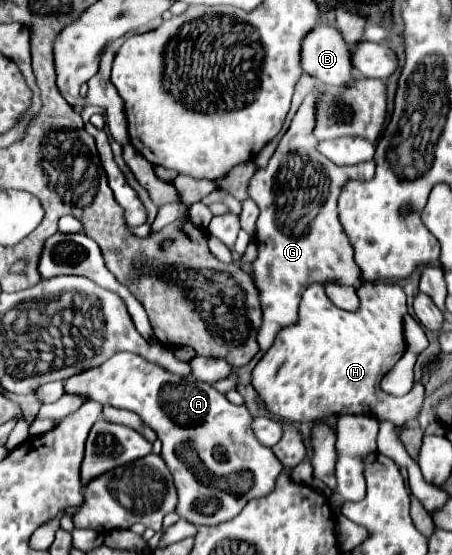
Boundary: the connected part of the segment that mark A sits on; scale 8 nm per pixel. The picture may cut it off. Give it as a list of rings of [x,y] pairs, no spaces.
[[[118,352],[116,356],[112,356],[112,360],[106,360],[102,366],[90,368],[64,380],[64,388],[66,392],[82,394],[88,400],[96,400],[100,404],[132,410],[142,418],[146,426],[150,426],[158,434],[158,440],[162,442],[160,456],[166,462],[178,492],[176,514],[194,526],[216,526],[224,520],[234,518],[250,500],[270,494],[278,474],[282,472],[280,462],[276,460],[272,450],[262,446],[254,438],[250,430],[252,414],[246,406],[236,406],[228,402],[226,396],[216,392],[212,384],[204,384],[192,378],[188,380],[178,374],[166,372],[164,368],[132,352]]]

